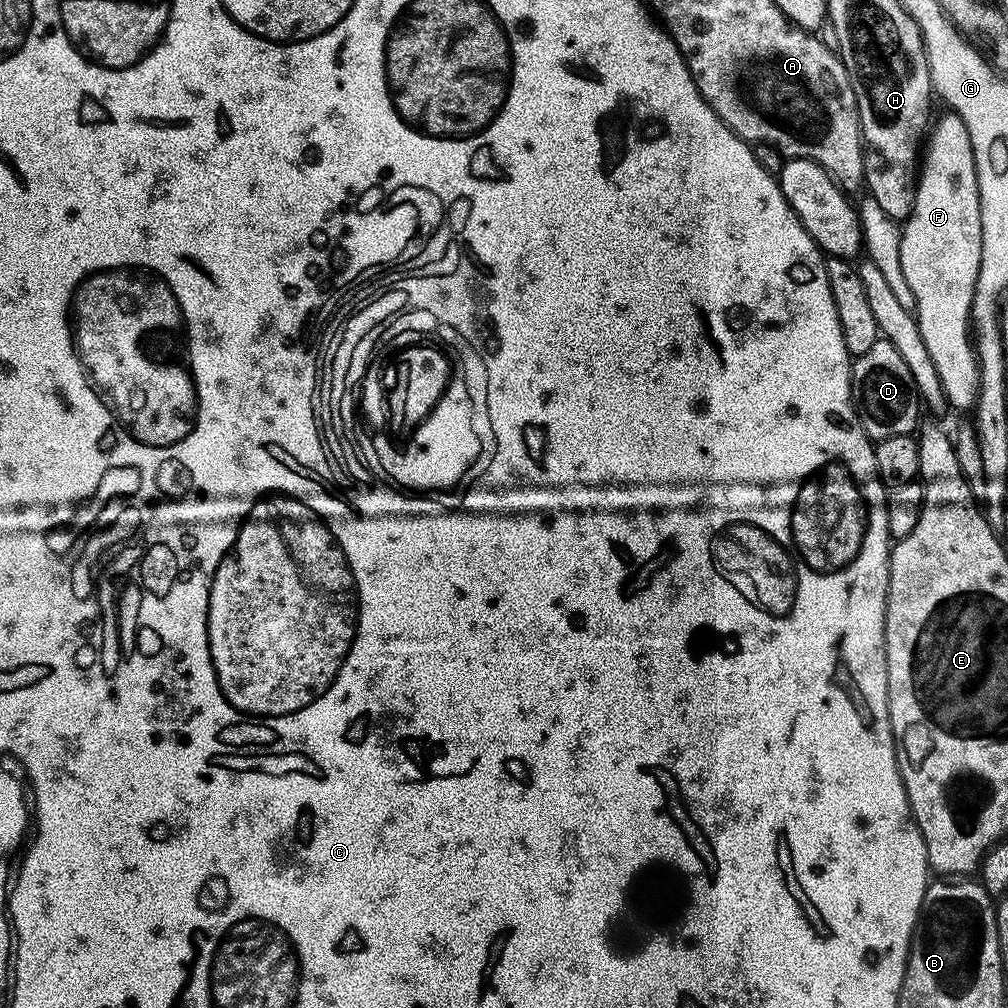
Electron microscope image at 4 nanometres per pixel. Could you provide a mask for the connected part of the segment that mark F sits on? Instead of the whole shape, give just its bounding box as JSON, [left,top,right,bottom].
[900,114,982,410]

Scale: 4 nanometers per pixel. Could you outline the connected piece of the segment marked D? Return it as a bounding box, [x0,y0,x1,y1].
[852,338,922,441]

